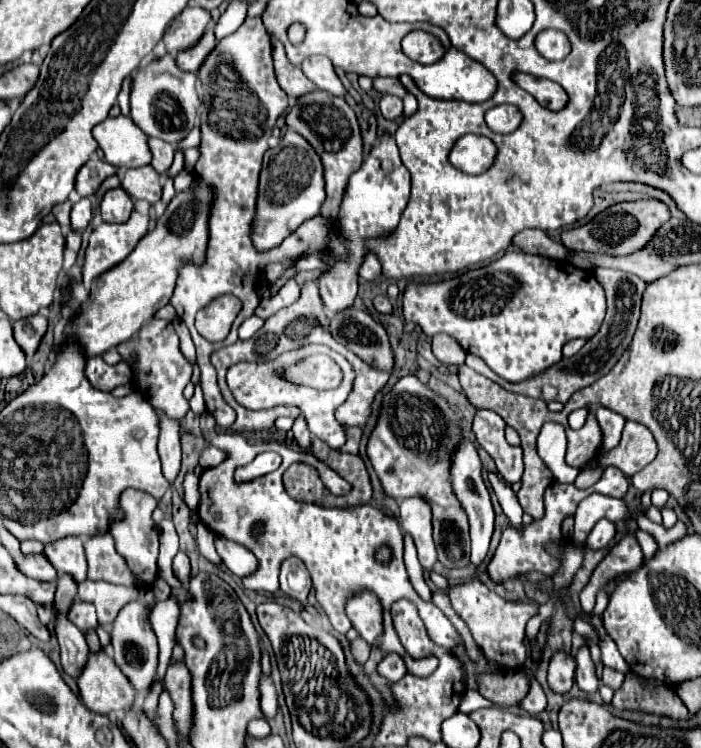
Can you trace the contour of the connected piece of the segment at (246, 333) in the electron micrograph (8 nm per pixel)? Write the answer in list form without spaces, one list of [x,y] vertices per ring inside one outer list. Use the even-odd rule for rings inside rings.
[[[257,316],[247,318],[247,320],[239,326],[239,338],[241,338],[241,340],[249,340],[261,326],[263,326],[263,320],[261,320],[261,318],[257,318]]]

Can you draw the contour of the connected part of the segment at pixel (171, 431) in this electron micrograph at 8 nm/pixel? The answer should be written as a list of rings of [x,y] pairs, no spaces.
[[[155,410],[155,414],[159,416],[159,456],[163,462],[163,474],[169,482],[173,482],[181,466],[179,422],[161,410]]]

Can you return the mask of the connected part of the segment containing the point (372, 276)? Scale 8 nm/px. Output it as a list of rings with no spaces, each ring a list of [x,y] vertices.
[[[373,254],[365,256],[365,262],[363,262],[361,270],[359,270],[359,276],[365,278],[365,280],[377,280],[381,276],[381,264]]]

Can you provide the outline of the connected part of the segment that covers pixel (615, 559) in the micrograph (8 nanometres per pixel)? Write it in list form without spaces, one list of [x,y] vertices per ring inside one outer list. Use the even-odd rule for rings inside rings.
[[[623,536],[613,548],[611,552],[597,564],[597,568],[591,574],[589,584],[583,588],[581,592],[581,608],[583,612],[591,612],[595,606],[595,596],[601,588],[605,588],[605,584],[621,574],[629,574],[635,568],[639,568],[639,564],[643,562],[641,558],[641,548],[635,540],[635,536]]]

